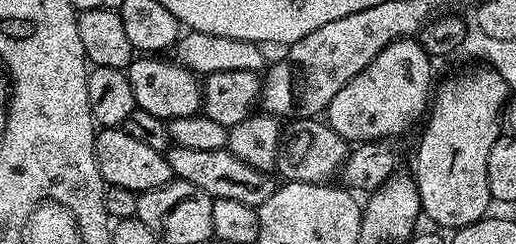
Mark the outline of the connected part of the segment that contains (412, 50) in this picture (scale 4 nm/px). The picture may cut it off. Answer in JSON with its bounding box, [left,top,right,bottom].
[323,37,435,144]

